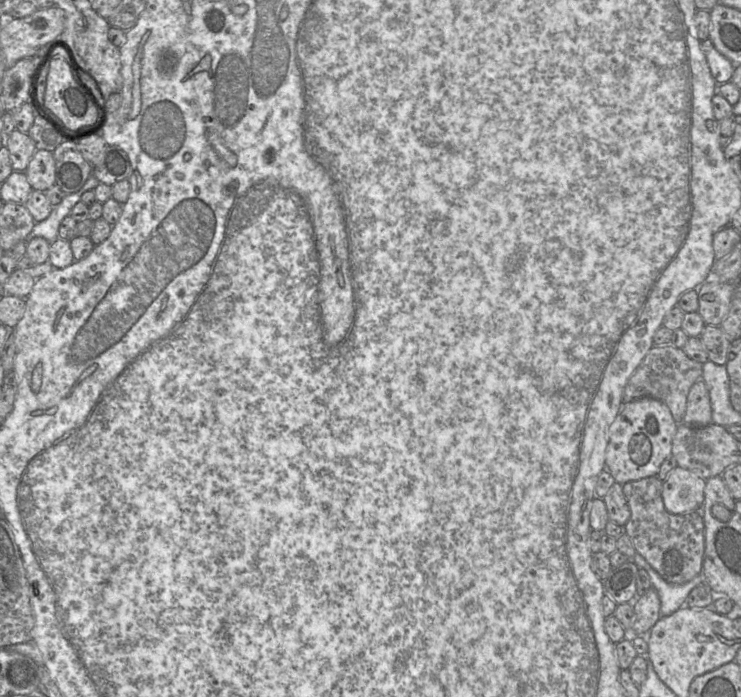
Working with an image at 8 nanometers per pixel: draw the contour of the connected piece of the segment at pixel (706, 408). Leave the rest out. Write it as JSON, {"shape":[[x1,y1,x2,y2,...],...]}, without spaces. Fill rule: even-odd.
{"shape":[[703,380,696,381,689,390,682,423,692,427,704,427,712,423,709,392]]}

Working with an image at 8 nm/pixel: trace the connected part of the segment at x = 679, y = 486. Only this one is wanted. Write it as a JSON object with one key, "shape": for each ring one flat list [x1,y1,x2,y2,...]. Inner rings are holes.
{"shape":[[676,466,662,481,662,499,666,510,673,514,701,511,706,480]]}

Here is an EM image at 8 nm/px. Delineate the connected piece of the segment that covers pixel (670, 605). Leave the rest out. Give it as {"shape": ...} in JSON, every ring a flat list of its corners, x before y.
{"shape":[[635,553,632,561,638,568,646,570,652,587,657,591,660,599,661,617,668,616,685,606,690,591,704,581,700,574,684,584,671,584,666,582,639,553]]}

